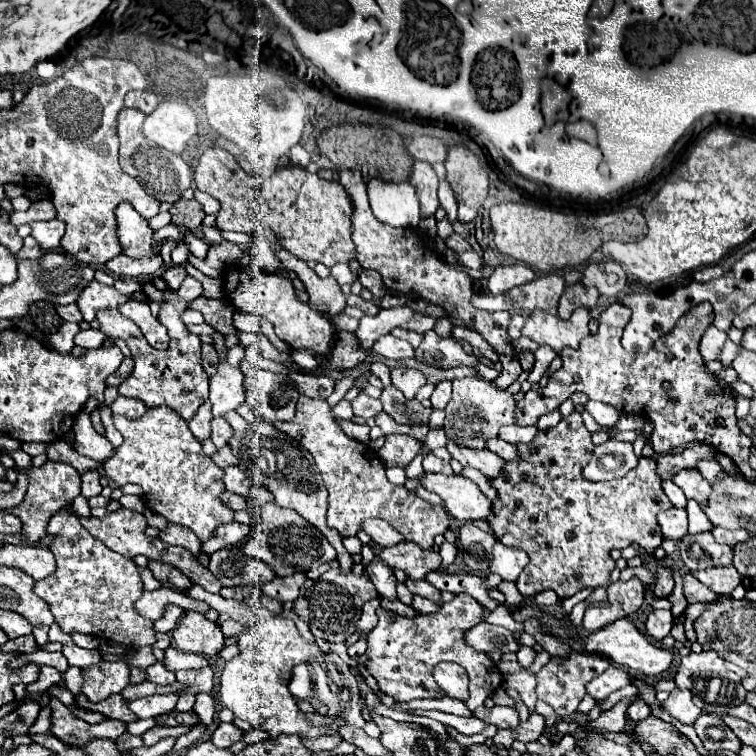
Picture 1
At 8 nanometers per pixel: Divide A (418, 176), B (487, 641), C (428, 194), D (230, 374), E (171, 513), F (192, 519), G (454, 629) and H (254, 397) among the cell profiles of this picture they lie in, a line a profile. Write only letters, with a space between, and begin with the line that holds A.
A C
B
D
E F
G
H

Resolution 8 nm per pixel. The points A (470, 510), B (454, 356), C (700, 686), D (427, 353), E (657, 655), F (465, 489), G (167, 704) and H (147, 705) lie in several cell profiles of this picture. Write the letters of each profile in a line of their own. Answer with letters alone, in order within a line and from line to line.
A F
B D
C
E
G H

